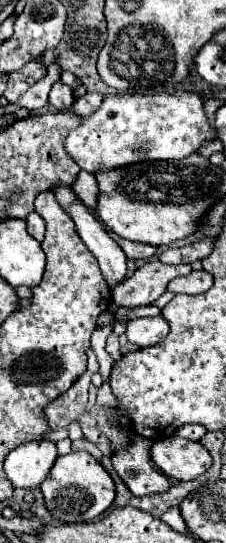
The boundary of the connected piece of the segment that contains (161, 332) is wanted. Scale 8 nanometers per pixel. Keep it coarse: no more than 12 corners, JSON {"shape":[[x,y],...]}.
{"shape":[[161,314],[129,320],[125,334],[139,348],[159,344],[169,334]]}

